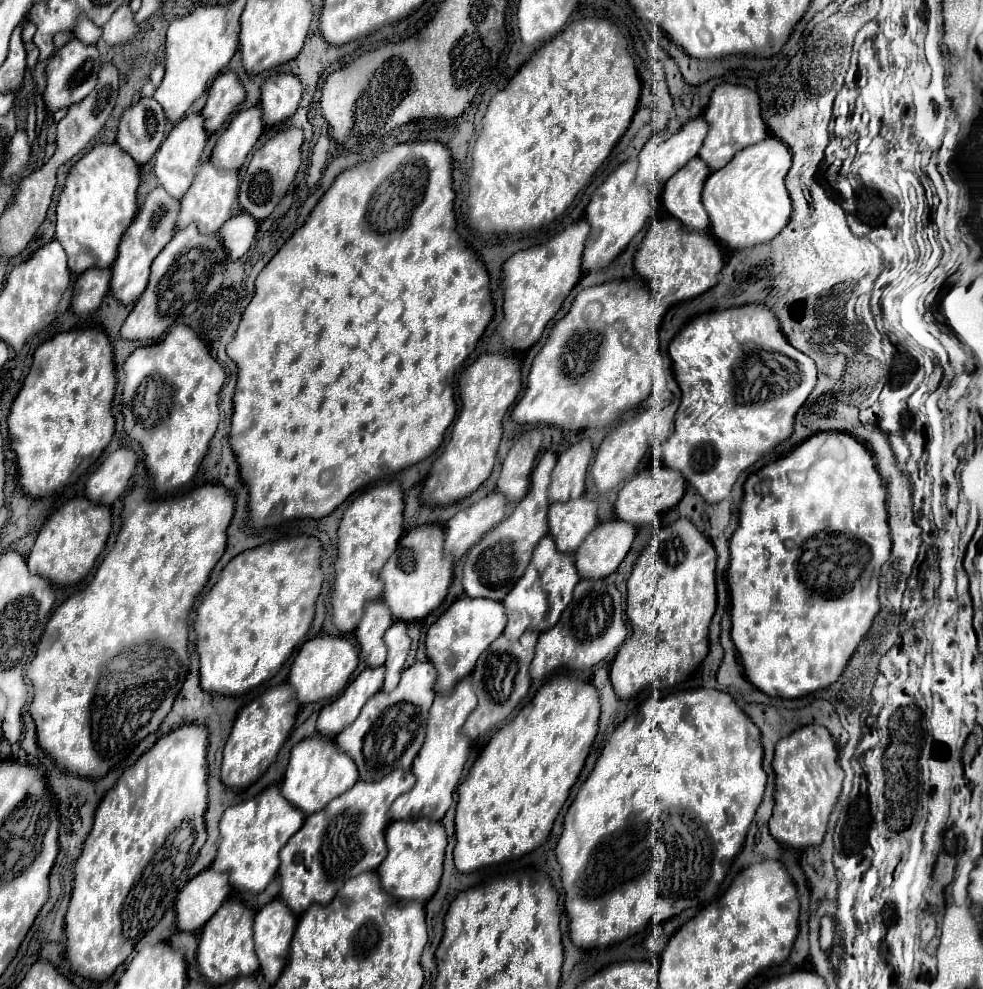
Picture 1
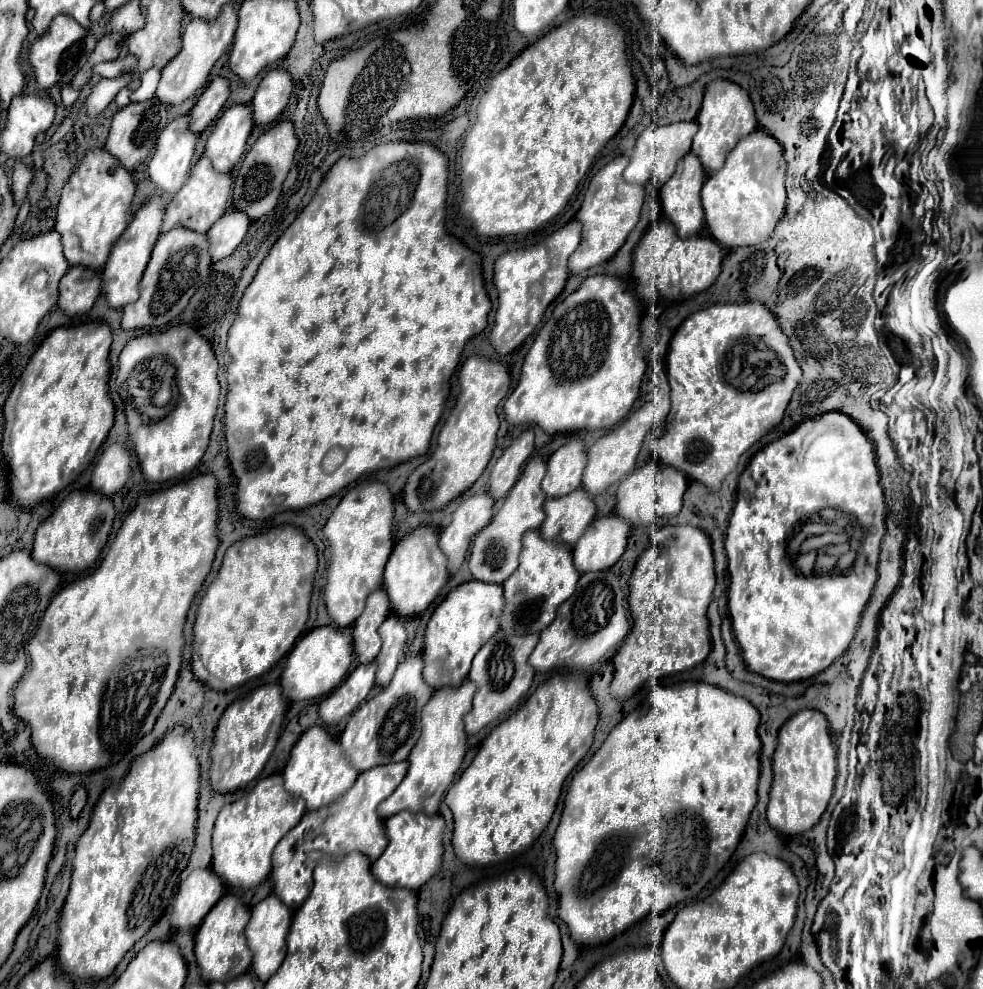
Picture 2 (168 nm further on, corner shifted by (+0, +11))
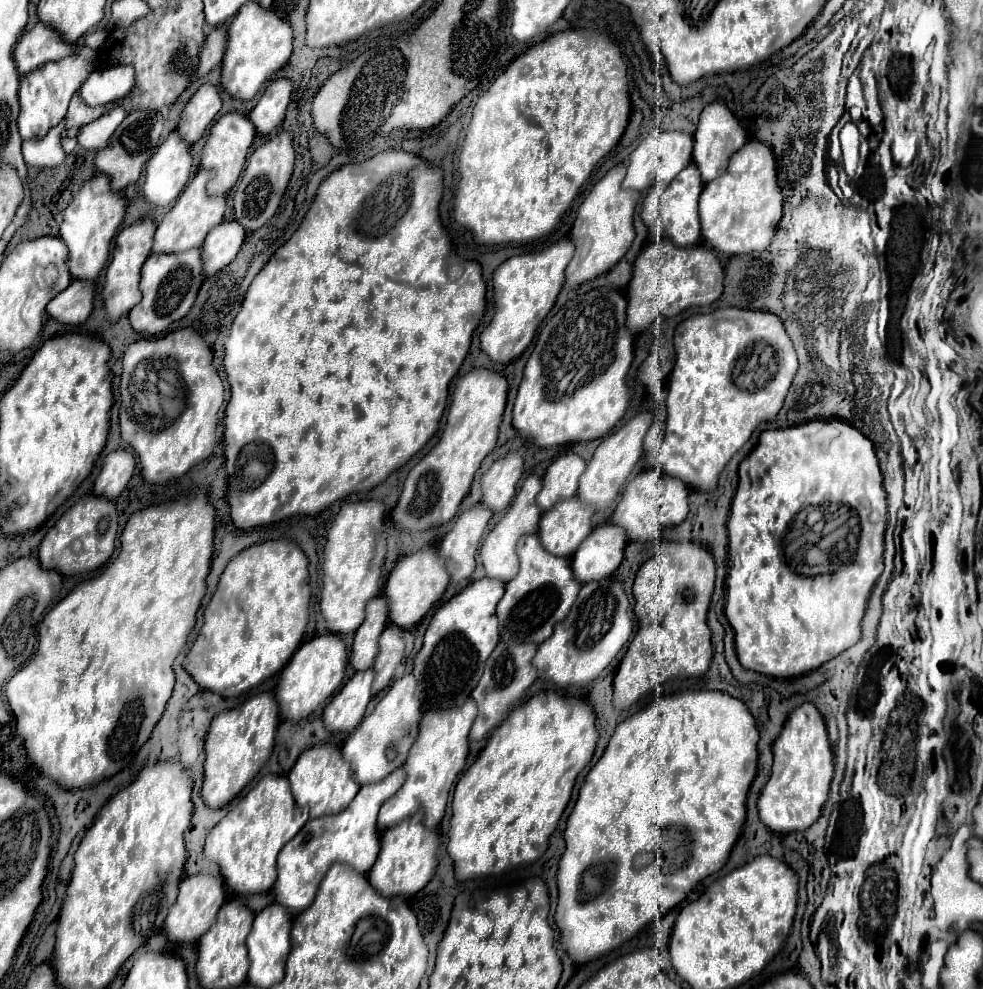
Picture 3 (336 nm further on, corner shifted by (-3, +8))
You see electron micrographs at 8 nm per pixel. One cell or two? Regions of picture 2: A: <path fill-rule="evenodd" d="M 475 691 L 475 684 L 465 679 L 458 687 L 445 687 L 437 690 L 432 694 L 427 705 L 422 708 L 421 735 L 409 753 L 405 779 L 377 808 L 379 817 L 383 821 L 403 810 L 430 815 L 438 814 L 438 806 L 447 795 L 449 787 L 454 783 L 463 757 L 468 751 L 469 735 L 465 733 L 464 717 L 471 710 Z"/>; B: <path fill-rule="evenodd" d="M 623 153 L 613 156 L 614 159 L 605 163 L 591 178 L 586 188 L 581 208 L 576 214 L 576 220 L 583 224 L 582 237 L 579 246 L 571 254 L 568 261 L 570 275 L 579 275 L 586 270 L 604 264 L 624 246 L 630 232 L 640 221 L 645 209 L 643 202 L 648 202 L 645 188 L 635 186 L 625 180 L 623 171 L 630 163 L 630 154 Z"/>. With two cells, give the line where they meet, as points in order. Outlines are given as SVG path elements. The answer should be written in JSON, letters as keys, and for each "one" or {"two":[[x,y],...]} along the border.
{"A":"one","B":"one"}

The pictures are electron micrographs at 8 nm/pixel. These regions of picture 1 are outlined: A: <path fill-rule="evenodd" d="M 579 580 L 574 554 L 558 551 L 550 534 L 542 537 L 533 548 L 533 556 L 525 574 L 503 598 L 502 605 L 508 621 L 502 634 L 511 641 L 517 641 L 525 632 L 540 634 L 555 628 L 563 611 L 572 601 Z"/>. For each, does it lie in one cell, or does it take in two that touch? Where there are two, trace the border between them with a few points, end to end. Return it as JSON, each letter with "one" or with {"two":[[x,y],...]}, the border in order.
{"A":"one"}

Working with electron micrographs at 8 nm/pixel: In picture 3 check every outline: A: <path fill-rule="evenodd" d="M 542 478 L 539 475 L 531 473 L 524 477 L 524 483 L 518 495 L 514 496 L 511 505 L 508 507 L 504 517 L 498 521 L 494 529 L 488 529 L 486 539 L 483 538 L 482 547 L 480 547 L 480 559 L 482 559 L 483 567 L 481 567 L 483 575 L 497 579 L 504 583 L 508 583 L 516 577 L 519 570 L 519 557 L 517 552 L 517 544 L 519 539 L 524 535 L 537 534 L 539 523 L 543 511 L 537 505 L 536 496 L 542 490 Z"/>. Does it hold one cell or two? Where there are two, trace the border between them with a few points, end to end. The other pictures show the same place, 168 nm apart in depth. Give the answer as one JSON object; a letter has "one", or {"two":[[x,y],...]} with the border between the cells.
{"A":"one"}

